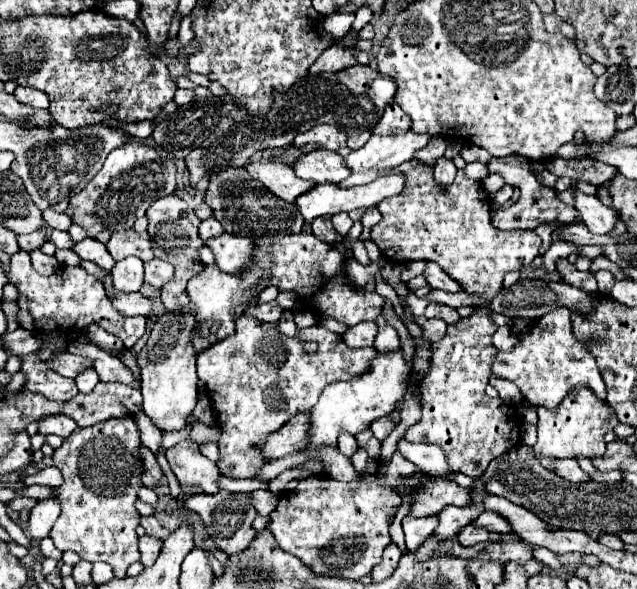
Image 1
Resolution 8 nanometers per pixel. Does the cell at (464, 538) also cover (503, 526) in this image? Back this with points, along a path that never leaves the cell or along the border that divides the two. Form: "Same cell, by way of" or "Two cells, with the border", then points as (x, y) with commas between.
Two cells, with the border (473, 523), (474, 525), (476, 525), (476, 527), (481, 527), (484, 529), (488, 529), (488, 531), (501, 534)

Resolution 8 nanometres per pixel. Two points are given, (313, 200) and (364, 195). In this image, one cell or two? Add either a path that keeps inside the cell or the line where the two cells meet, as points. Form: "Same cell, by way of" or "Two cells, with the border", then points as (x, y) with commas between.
Same cell, by way of (338, 201)

